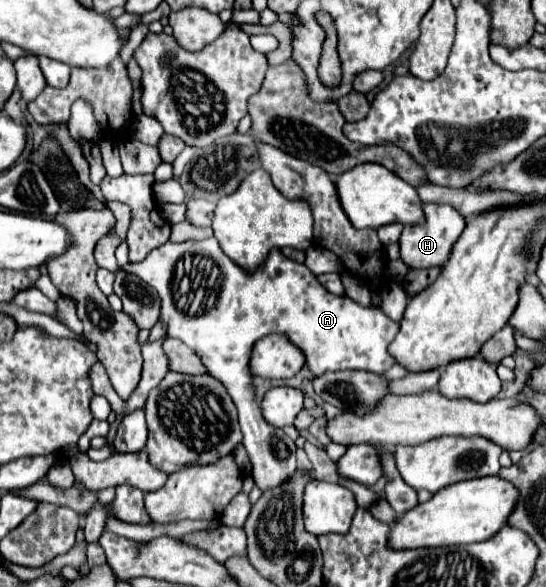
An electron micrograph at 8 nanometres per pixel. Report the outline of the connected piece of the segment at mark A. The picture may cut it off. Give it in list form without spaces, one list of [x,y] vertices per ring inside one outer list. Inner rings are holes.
[[[211,236],[207,240],[157,246],[143,262],[127,262],[121,266],[121,270],[135,274],[157,290],[163,300],[161,320],[169,324],[167,334],[183,340],[201,358],[207,372],[225,384],[239,410],[243,446],[251,458],[253,478],[261,492],[279,488],[293,478],[297,470],[297,446],[281,428],[271,426],[263,418],[261,406],[255,402],[254,377],[249,362],[253,344],[259,338],[267,336],[269,332],[285,332],[289,340],[305,352],[313,376],[321,376],[329,370],[367,370],[381,374],[395,364],[387,352],[387,346],[399,332],[399,324],[389,320],[379,308],[363,308],[347,296],[333,296],[317,282],[307,266],[285,258],[281,250],[271,250],[265,264],[259,266],[255,274],[247,274],[221,252],[217,240]],[[185,254],[209,256],[221,268],[221,288],[217,302],[201,316],[187,316],[177,310],[169,292],[175,264]]]

